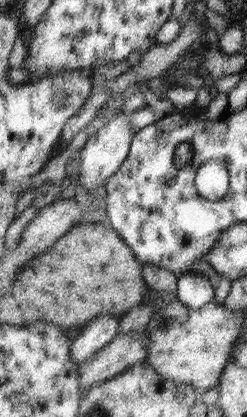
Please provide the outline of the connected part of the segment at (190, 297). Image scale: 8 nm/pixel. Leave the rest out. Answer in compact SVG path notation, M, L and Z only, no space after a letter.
M185 273L178 278L178 299L191 309L201 309L215 301L215 287L201 273Z

